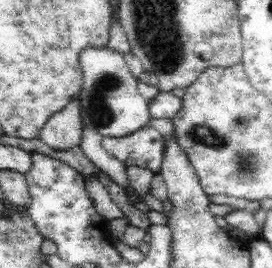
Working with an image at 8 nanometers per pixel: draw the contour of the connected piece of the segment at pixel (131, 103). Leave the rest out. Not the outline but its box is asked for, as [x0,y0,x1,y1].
[77,47,150,138]

